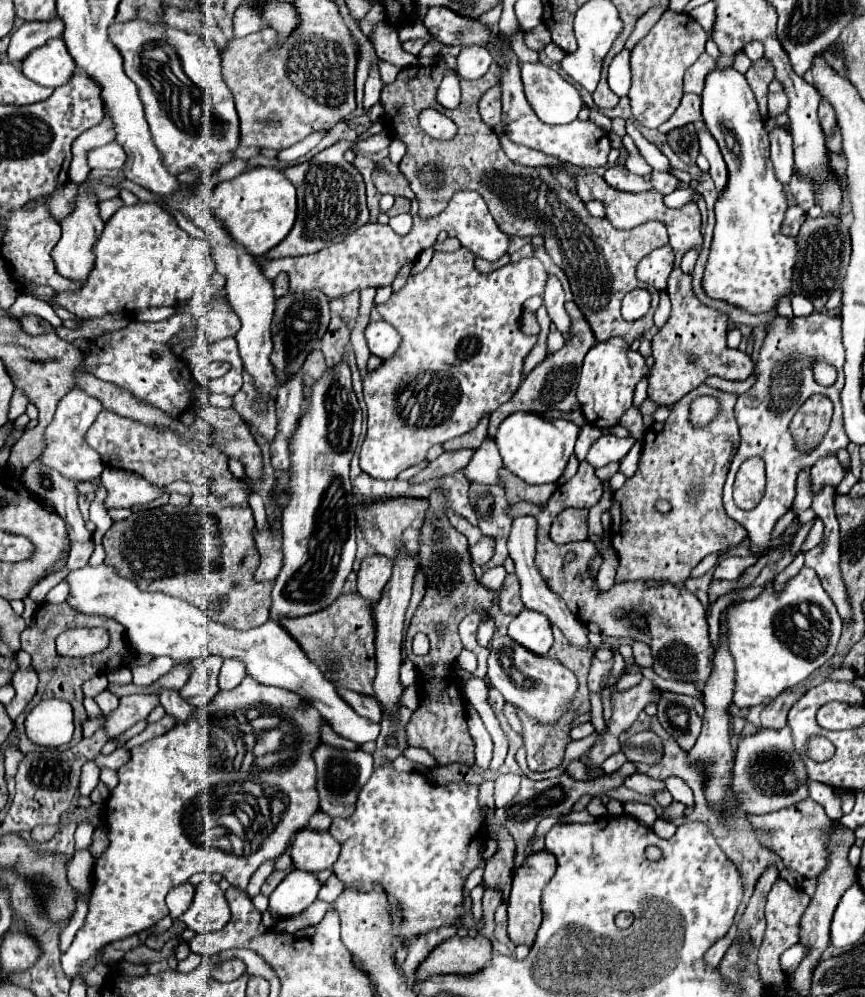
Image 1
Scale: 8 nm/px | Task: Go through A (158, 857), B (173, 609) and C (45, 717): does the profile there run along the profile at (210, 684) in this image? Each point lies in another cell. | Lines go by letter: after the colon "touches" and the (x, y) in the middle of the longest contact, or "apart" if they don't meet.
A: touches (209, 703)
B: touches (210, 655)
C: apart

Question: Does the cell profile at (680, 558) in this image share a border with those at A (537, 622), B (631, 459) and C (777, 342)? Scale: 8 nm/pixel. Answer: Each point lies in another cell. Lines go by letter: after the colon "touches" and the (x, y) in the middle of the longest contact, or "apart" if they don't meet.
A: apart
B: touches (638, 462)
C: touches (728, 470)

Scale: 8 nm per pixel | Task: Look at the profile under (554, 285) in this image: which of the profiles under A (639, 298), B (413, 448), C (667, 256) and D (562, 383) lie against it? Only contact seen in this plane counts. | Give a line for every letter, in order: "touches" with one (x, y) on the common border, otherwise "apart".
A: apart
B: touches (544, 284)
C: apart
D: touches (569, 320)

